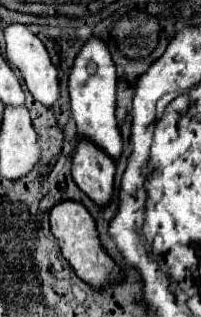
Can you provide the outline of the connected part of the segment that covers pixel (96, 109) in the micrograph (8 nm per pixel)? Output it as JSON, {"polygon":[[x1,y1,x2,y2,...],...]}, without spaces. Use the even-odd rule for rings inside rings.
{"polygon":[[90,38,82,46,70,72,68,90,70,90,70,110,78,126,78,136,90,140,94,146,104,150,114,162,118,162,122,156,124,142,116,120,116,66,110,58,108,46,102,40]]}

